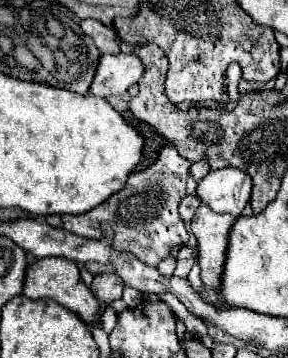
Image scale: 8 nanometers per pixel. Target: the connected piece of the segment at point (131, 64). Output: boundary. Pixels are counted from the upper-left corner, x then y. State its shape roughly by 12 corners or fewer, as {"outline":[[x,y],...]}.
{"outline":[[133,53],[101,55],[89,93],[123,95],[143,75]]}

